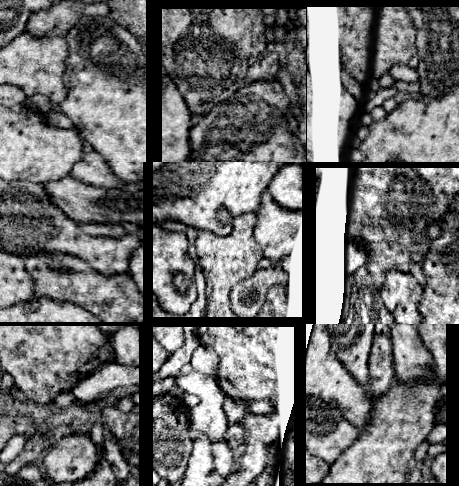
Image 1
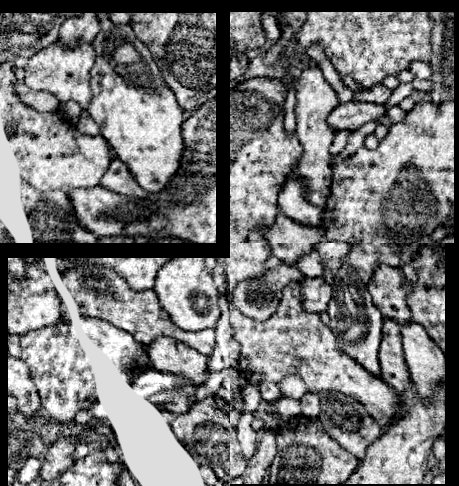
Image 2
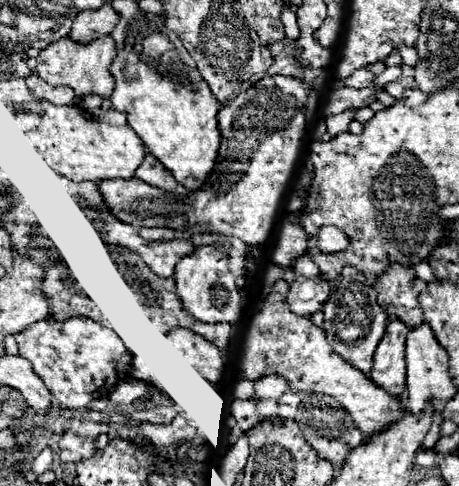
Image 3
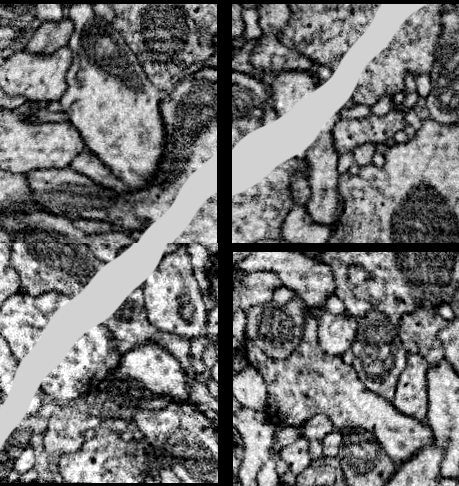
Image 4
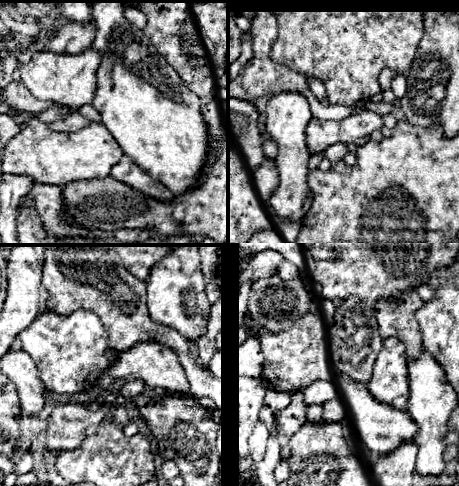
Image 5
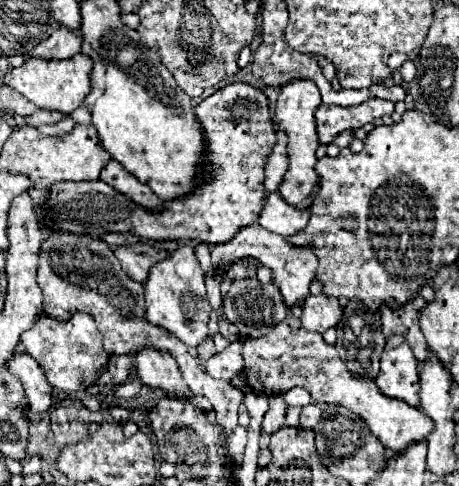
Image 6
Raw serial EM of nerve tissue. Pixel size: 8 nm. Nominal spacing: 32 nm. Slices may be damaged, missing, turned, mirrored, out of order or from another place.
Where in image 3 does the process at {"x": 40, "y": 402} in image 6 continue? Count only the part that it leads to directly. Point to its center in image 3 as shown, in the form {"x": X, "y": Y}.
{"x": 14, "y": 371}

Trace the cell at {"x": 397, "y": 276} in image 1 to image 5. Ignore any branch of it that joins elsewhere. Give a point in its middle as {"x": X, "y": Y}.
{"x": 396, "y": 320}

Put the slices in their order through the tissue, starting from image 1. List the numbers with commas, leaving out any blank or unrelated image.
1, 2, 3, 4, 5, 6

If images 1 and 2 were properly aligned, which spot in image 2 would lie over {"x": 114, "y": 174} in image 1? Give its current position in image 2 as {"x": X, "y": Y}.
{"x": 135, "y": 182}

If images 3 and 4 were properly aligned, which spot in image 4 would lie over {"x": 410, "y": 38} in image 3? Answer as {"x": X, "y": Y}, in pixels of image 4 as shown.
{"x": 424, "y": 66}

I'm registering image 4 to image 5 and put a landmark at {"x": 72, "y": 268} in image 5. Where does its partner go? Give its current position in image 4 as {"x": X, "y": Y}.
{"x": 37, "y": 249}

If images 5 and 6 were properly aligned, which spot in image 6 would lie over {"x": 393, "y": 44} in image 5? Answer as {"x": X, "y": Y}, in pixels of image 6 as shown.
{"x": 403, "y": 29}

